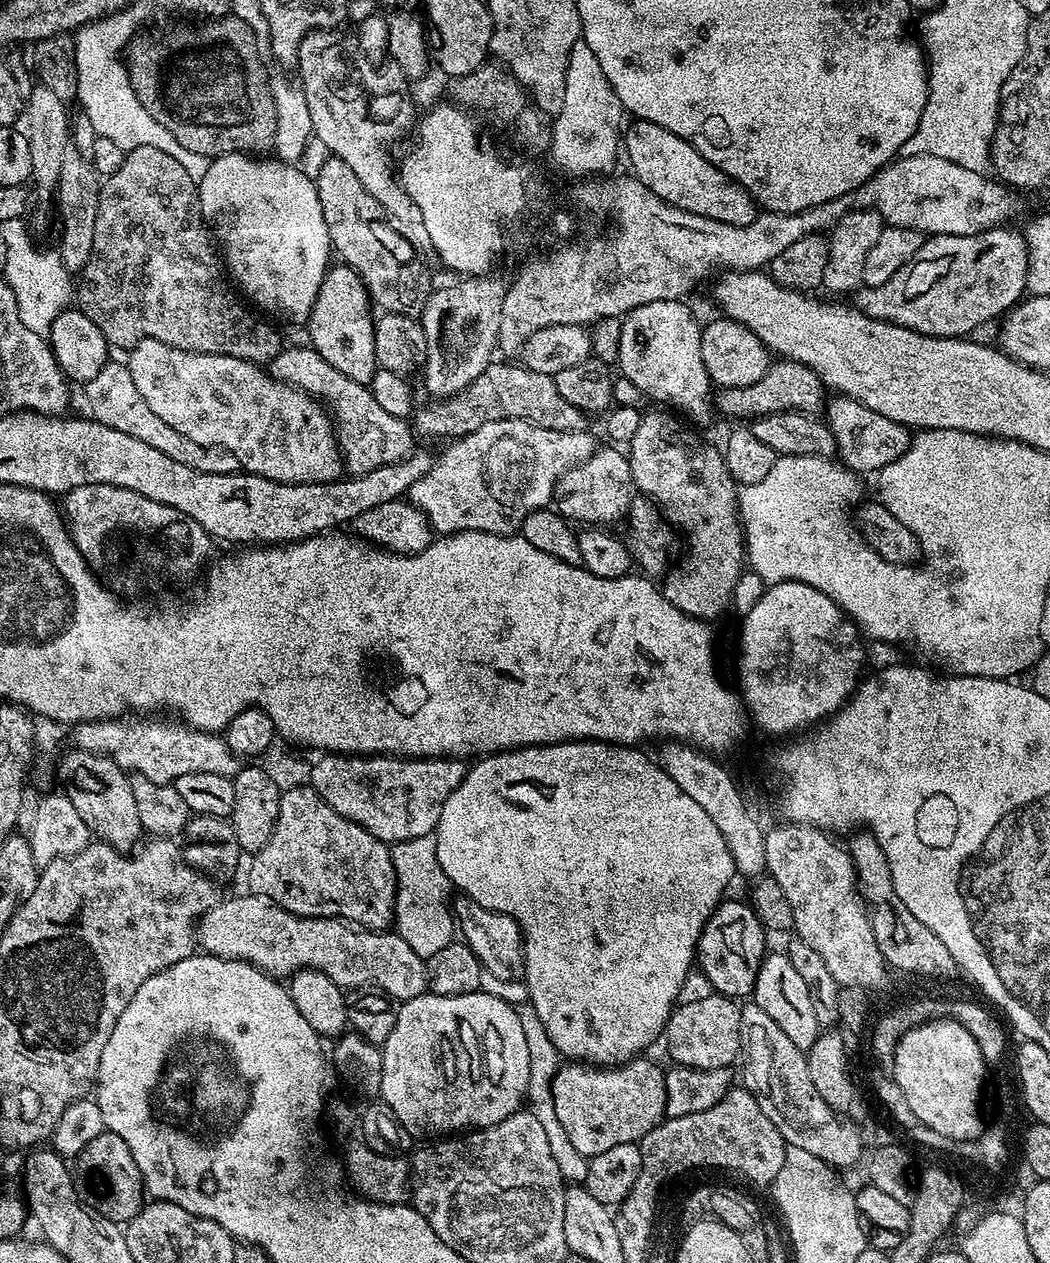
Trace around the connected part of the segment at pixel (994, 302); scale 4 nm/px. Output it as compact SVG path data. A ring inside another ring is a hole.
M1008 226L991 228L989 232L980 232L977 236L929 235L918 259L903 280L900 276L892 276L887 286L875 294L873 289L861 287L854 296L855 307L865 314L871 313L871 308L876 308L875 319L887 320L889 324L908 328L911 332L921 332L923 336L964 338L979 324L995 321L995 316L1003 317L1025 295L1028 283L1028 246L1024 243L1023 235L1019 231L1011 232ZM903 280L904 288L896 288Z

